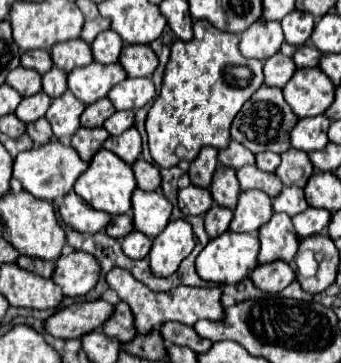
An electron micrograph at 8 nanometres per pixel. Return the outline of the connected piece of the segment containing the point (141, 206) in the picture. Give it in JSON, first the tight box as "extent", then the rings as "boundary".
{"extent":[132,188,172,238],"boundary":[[[136,188],[132,196],[132,218],[134,228],[144,232],[148,238],[156,238],[168,224],[172,204],[160,192],[144,192]]]}

